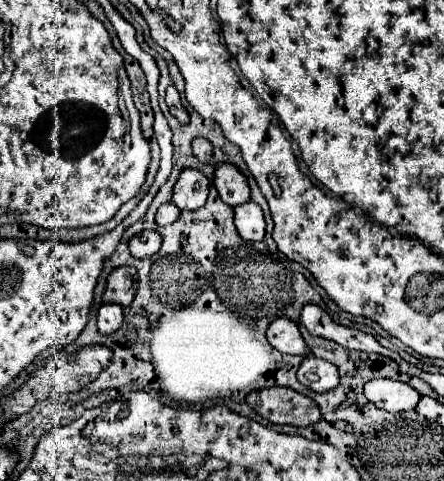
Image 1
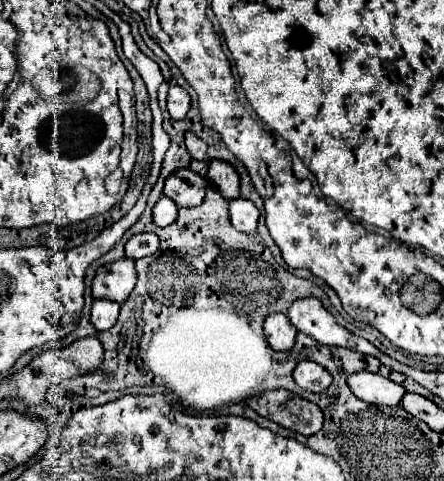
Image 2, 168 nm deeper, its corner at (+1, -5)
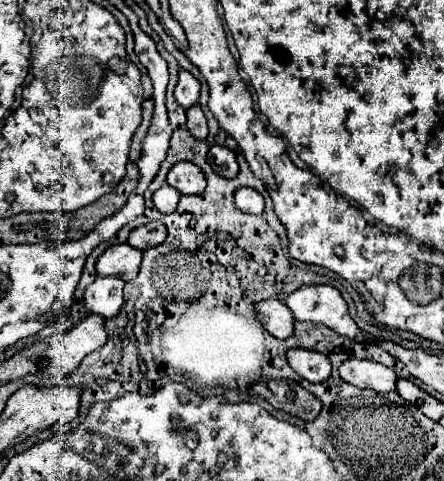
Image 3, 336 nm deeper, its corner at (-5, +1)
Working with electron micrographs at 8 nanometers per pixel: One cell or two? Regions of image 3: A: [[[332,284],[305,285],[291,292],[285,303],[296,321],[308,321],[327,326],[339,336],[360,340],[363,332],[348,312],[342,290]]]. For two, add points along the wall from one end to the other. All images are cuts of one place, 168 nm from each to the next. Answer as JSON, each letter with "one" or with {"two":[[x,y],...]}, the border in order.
{"A":"one"}

